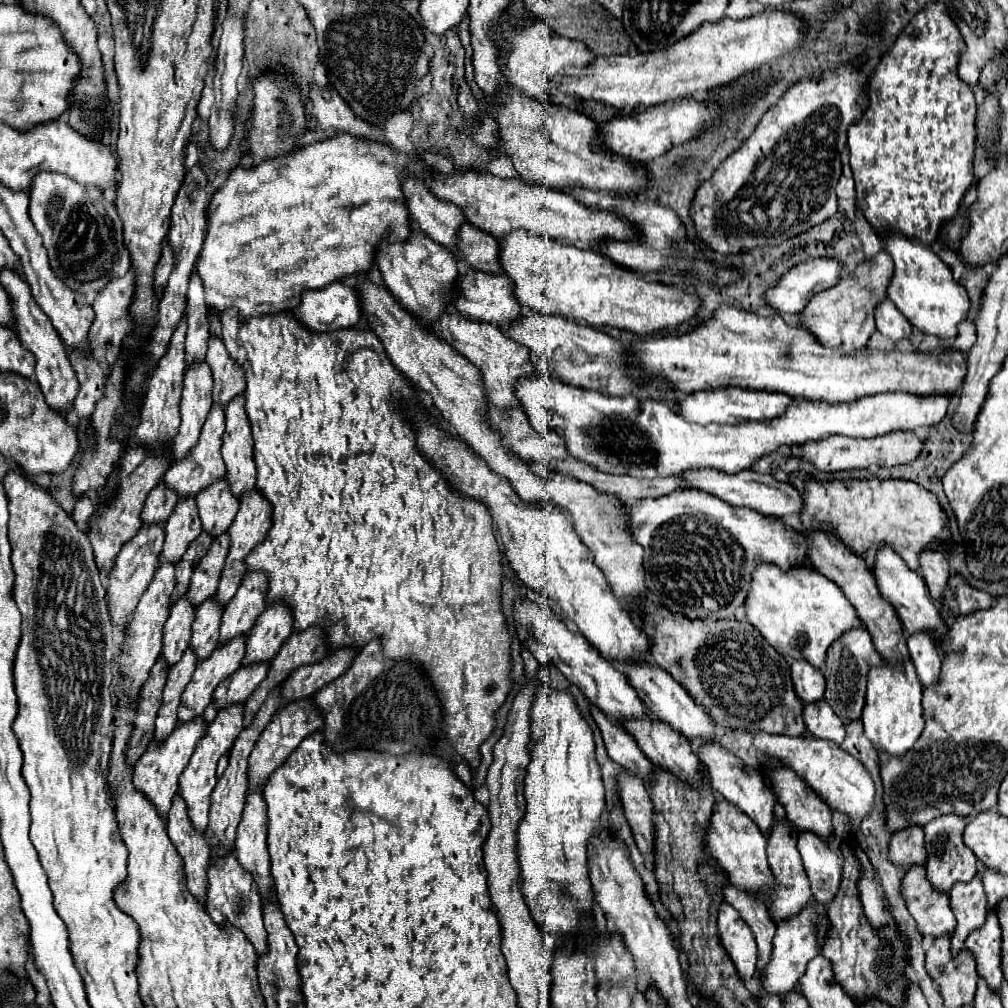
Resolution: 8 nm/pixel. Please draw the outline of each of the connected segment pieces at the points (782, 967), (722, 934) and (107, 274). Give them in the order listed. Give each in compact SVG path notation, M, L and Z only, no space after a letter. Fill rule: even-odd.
M812 898L798 916L794 916L794 918L786 920L786 924L778 926L778 930L774 934L774 944L772 944L774 946L772 948L772 958L770 958L770 962L762 970L760 988L752 994L756 1002L760 1002L764 992L782 996L782 994L794 990L798 980L800 980L800 976L802 976L802 972L806 972L806 964L816 956L818 942L816 942L816 936L814 936L814 920L816 920L814 904L816 904L816 900Z
M720 904L718 908L718 938L722 948L734 962L742 982L748 982L756 972L756 948L750 928L738 920L738 914L730 904Z
M36 172L30 186L30 204L28 204L30 220L34 222L36 232L42 236L42 244L48 252L50 268L54 274L76 292L100 292L114 276L114 270L120 260L120 252L124 250L124 230L122 220L116 214L116 208L108 204L100 190L94 186L82 186L68 176L62 176L58 172Z

